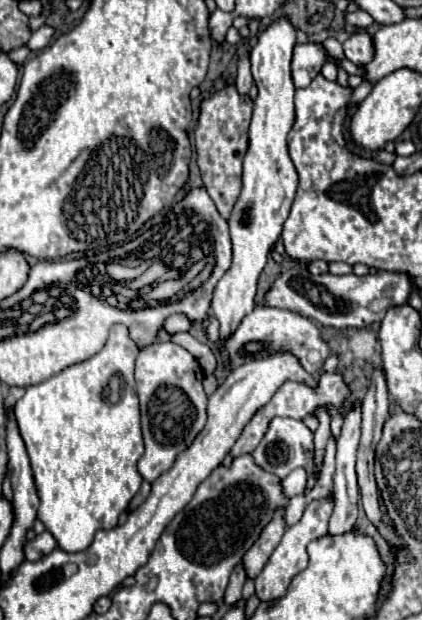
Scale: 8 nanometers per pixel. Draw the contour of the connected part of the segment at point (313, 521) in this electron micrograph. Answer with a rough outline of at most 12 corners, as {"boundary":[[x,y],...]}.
{"boundary":[[313,500],[255,578],[261,602],[281,598],[327,534],[333,502]]}

